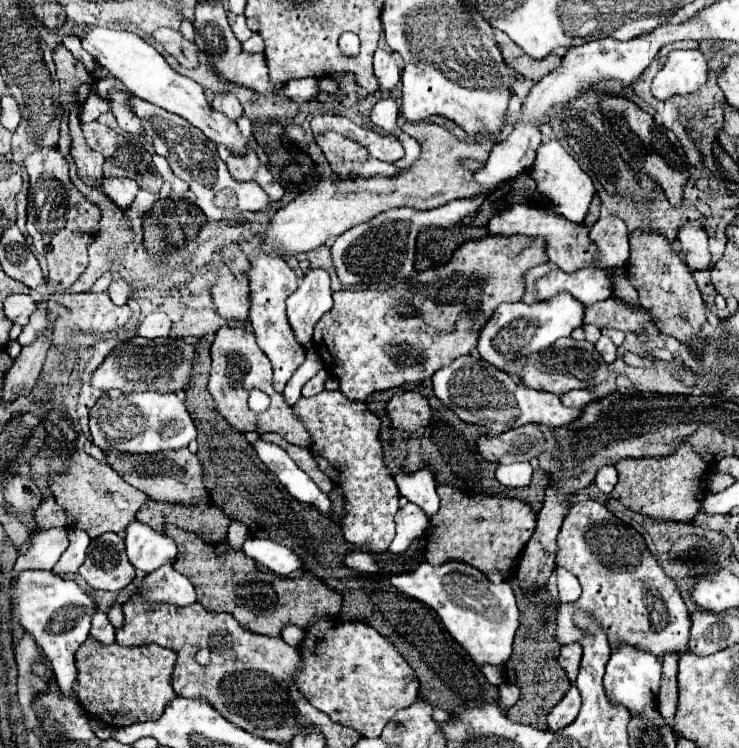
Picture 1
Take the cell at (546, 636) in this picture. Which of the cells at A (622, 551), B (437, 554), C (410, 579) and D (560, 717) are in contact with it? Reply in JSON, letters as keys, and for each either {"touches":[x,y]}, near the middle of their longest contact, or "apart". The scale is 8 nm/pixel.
{"A":{"touches":[556,626]},"B":{"touches":[510,575]},"C":{"touches":[518,620]},"D":{"touches":[555,705]}}

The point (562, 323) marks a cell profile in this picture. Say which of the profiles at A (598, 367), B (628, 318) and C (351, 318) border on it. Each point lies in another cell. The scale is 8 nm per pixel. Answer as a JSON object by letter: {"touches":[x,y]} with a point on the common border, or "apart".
{"A":{"touches":[551,345]},"B":{"touches":[582,315]},"C":{"touches":[492,316]}}

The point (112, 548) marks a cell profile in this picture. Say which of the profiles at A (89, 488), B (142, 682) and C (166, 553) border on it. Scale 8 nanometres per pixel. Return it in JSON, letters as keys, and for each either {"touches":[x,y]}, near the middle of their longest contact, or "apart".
{"A":{"touches":[106,532]},"B":"apart","C":{"touches":[126,552]}}

